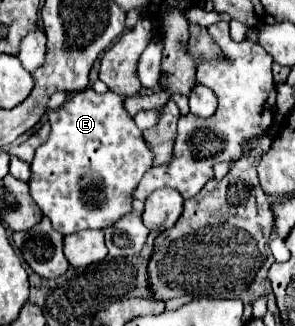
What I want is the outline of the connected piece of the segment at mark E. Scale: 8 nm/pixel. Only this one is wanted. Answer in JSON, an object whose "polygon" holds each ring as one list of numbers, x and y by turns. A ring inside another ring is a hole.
{"polygon":[[86,88,82,92,70,94,58,110,48,114,52,132,48,140,36,150,36,156,30,164,30,194,40,206,42,214,50,218,52,226,60,234,74,234,88,228,104,230,124,214,132,212,132,192,142,180,144,172,152,168,154,158,152,150,148,150,148,144,144,142,142,130,126,114,122,100,124,98,114,92,96,94,92,88]]}

